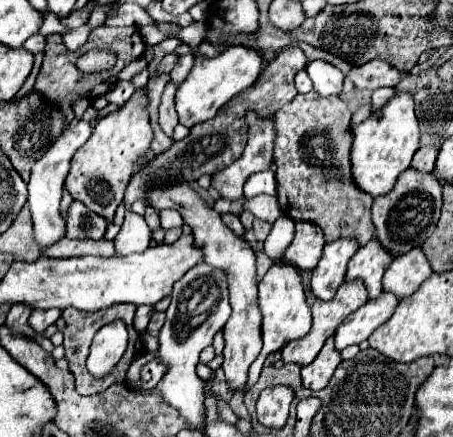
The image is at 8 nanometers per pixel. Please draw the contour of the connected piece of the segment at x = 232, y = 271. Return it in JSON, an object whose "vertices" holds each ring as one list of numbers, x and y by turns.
{"vertices":[[176,183,172,187,148,187,146,191,146,203,154,207,156,211,162,209,176,209,182,215,182,221,192,229,196,245,202,245,204,261,212,265,214,269,222,269,228,275,230,281,230,305,232,315,226,321,222,333,224,333,224,375,230,391,246,391,248,381,248,369,256,361,256,357,262,351,262,339,260,339,260,309,258,309,258,283,256,283,256,255,252,247,236,237,220,219,220,215,190,187]]}

